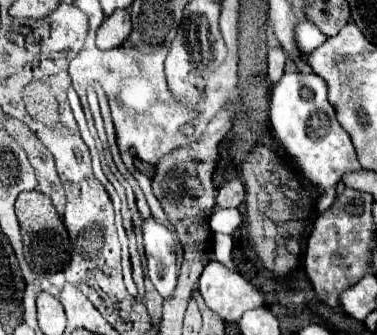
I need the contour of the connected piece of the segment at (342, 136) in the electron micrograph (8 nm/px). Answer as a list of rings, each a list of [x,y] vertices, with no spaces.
[[[286,72],[282,76],[282,80],[274,86],[272,90],[272,100],[270,100],[270,122],[274,128],[274,136],[278,140],[278,144],[284,148],[284,152],[296,162],[296,168],[300,170],[300,174],[320,190],[320,198],[316,204],[316,210],[322,212],[326,210],[336,196],[336,184],[340,182],[342,174],[352,172],[352,170],[360,170],[360,162],[356,156],[356,150],[352,146],[352,140],[348,136],[348,132],[338,124],[336,116],[334,116],[334,108],[330,106],[330,102],[326,100],[326,82],[316,76],[316,74],[292,74]]]

